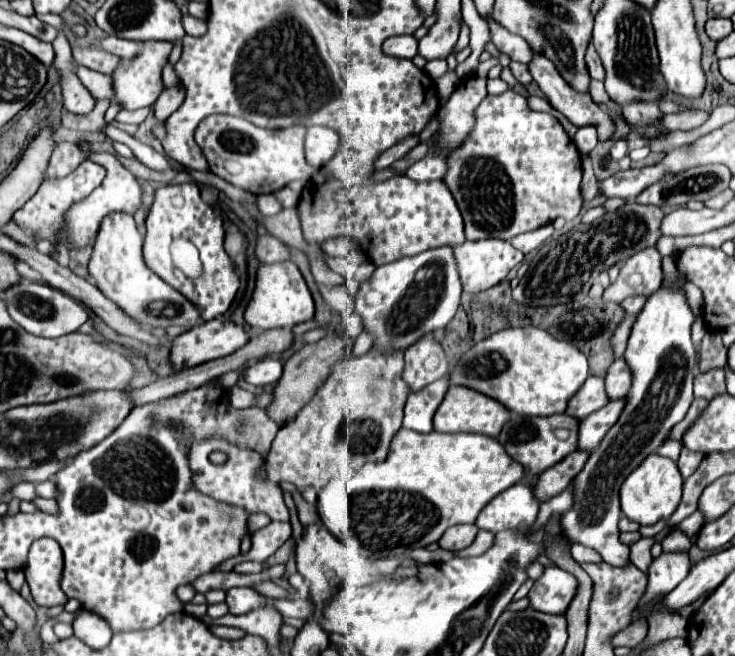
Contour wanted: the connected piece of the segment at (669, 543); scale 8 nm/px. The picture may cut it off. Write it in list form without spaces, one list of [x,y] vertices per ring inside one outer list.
[[[673,526],[667,532],[667,536],[661,540],[661,546],[663,546],[663,550],[669,550],[669,548],[673,548],[673,550],[689,550],[691,540],[689,540],[689,536],[685,532],[681,532],[677,526]]]

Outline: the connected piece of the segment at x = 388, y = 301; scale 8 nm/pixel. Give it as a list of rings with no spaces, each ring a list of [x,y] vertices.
[[[441,246],[377,268],[359,288],[355,312],[363,316],[365,330],[375,334],[375,346],[391,352],[405,350],[421,336],[447,326],[459,308],[459,300],[461,280],[457,274],[457,260],[453,258],[453,248]]]

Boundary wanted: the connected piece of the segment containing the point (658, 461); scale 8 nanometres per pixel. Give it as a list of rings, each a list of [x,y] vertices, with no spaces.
[[[651,454],[625,478],[621,486],[621,510],[629,520],[639,524],[655,524],[659,520],[667,520],[679,506],[681,486],[683,478],[677,464],[665,456]]]

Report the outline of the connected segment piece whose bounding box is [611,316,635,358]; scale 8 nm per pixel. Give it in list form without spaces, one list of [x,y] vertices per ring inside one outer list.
[[[627,316],[623,318],[617,328],[613,330],[613,336],[611,336],[611,348],[615,352],[615,358],[621,358],[623,352],[625,352],[625,346],[627,346],[627,338],[629,338],[629,330],[633,328],[633,322],[635,322],[635,316]]]

